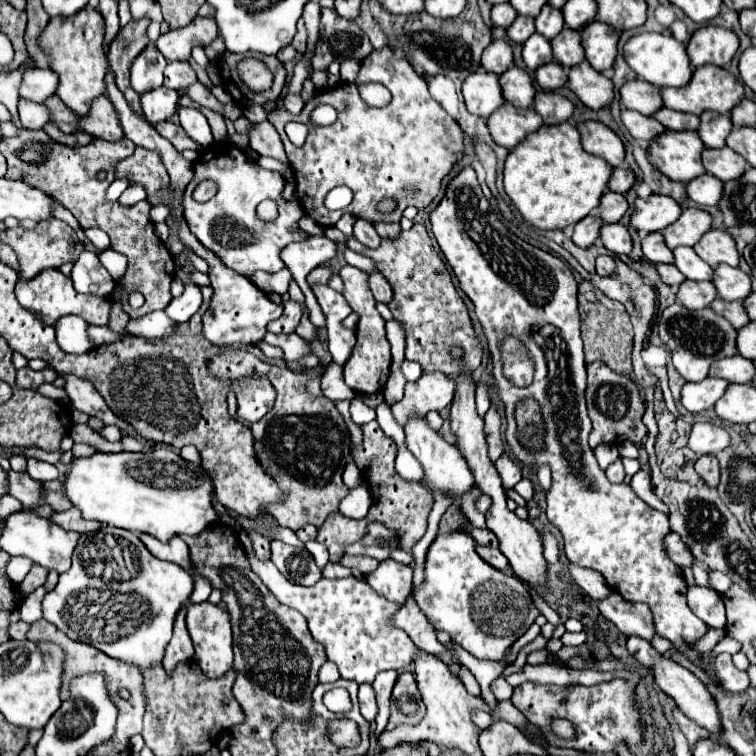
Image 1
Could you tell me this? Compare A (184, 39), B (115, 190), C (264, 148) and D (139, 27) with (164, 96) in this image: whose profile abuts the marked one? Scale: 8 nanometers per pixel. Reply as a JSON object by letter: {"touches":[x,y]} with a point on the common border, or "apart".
{"A":"apart","B":"apart","C":"apart","D":{"touches":[141,106]}}

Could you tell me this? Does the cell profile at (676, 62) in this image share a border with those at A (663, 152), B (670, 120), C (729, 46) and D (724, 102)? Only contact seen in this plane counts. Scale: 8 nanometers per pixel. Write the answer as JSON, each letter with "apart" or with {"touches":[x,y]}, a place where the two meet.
{"A":"apart","B":"apart","C":{"touches":[688,56]},"D":{"touches":[680,86]}}

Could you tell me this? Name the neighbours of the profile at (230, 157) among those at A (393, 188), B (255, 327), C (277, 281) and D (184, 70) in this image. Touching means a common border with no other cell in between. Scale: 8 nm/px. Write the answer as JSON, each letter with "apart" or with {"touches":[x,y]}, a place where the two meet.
{"A":{"touches":[301,206]},"B":{"touches":[206,246]},"C":{"touches":[267,272]},"D":"apart"}

